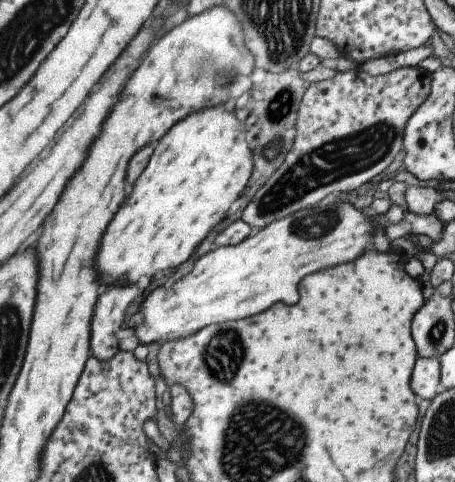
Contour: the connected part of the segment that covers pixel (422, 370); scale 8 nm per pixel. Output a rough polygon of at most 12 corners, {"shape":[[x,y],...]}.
{"shape":[[438,358],[419,359],[409,383],[413,395],[438,394]]}

